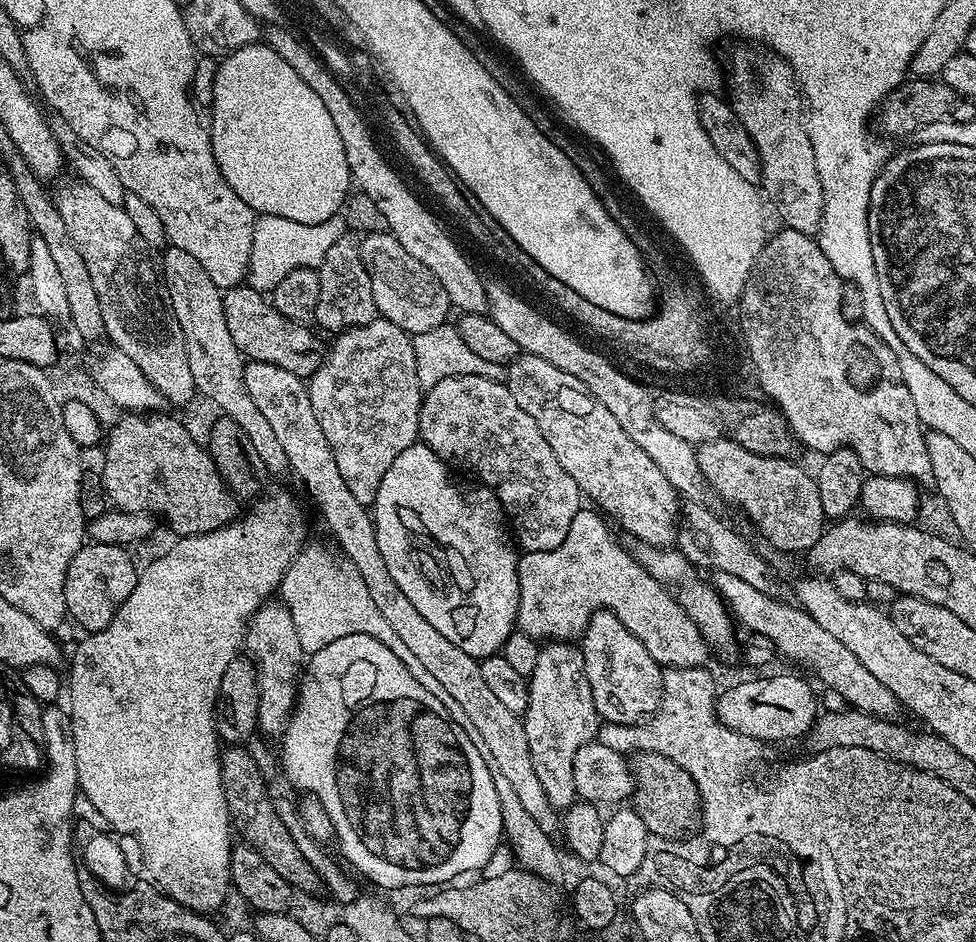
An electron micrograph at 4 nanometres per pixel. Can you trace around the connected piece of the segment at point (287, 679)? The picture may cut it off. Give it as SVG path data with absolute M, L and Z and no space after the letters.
M265 602L248 621L246 652L256 665L258 678L258 718L257 729L268 736L279 737L288 719L292 716L292 708L296 705L296 693L300 686L300 677L306 663L306 654L302 650L302 642L298 642L298 630L294 630L294 618L290 618L290 610L283 603Z

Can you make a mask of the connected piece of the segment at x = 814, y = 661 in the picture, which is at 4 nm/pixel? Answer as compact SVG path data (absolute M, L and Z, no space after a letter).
M711 573L710 583L721 600L728 605L741 629L763 634L770 638L770 642L774 642L781 657L784 655L798 664L812 668L813 674L830 691L837 692L848 703L845 705L849 709L881 718L895 717L895 712L901 711L902 705L894 698L894 694L890 694L890 690L886 690L886 686L882 686L882 682L878 682L878 678L874 678L874 674L870 674L870 670L866 670L866 666L862 666L862 662L854 658L854 653L847 646L842 646L838 638L834 638L834 634L827 632L823 626L818 626L809 612L795 603L783 604L782 601L775 600L775 595L749 586L747 582L742 582L742 578L734 578L734 574Z

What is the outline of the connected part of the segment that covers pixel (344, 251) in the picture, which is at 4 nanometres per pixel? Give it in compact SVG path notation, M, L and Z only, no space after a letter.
M345 234L326 250L326 258L318 269L320 285L318 286L318 306L314 317L331 334L339 334L345 328L366 326L377 319L378 313L374 302L374 290L370 286L370 274L362 262L360 240L355 235Z

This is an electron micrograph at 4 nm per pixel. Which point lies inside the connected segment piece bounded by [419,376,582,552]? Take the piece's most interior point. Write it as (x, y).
(474, 421)

